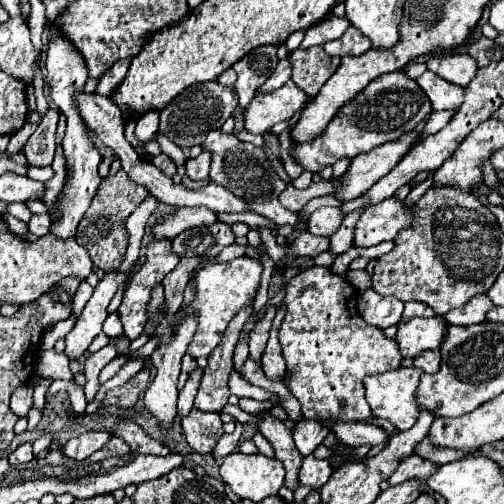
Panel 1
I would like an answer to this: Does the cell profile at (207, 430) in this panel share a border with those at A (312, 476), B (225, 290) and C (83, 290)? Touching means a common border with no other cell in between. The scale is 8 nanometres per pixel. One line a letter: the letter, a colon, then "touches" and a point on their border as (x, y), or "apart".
A: apart
B: apart
C: apart

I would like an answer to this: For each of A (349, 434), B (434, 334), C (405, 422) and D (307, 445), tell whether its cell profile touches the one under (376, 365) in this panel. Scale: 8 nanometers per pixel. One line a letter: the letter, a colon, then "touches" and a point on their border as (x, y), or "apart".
A: touches (352, 421)
B: touches (398, 348)
C: touches (364, 388)
D: touches (312, 419)

